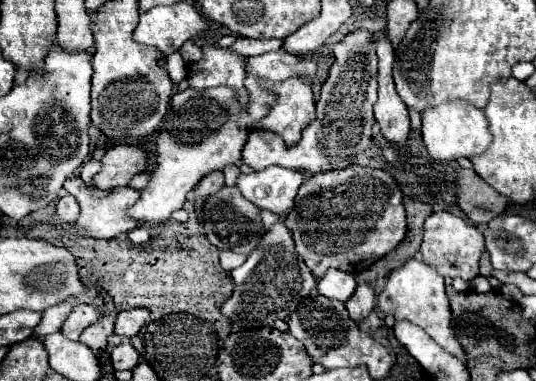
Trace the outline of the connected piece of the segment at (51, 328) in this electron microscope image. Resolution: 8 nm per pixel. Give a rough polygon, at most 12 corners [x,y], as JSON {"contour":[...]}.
{"contour":[[67,300],[43,310],[33,336],[59,332],[73,306]]}

